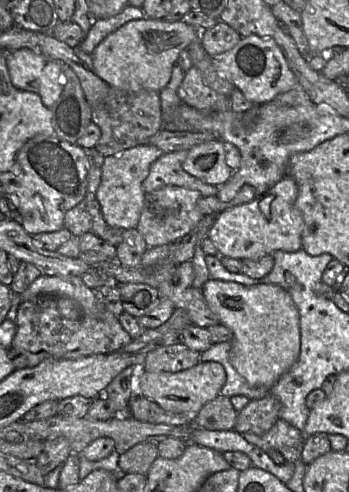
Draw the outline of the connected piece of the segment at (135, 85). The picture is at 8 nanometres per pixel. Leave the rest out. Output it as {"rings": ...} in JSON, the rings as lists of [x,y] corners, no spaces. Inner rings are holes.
{"rings":[[[152,18],[130,21],[109,34],[90,54],[95,74],[110,87],[127,92],[160,92],[169,82],[180,53],[200,38],[202,30],[182,21]]]}

